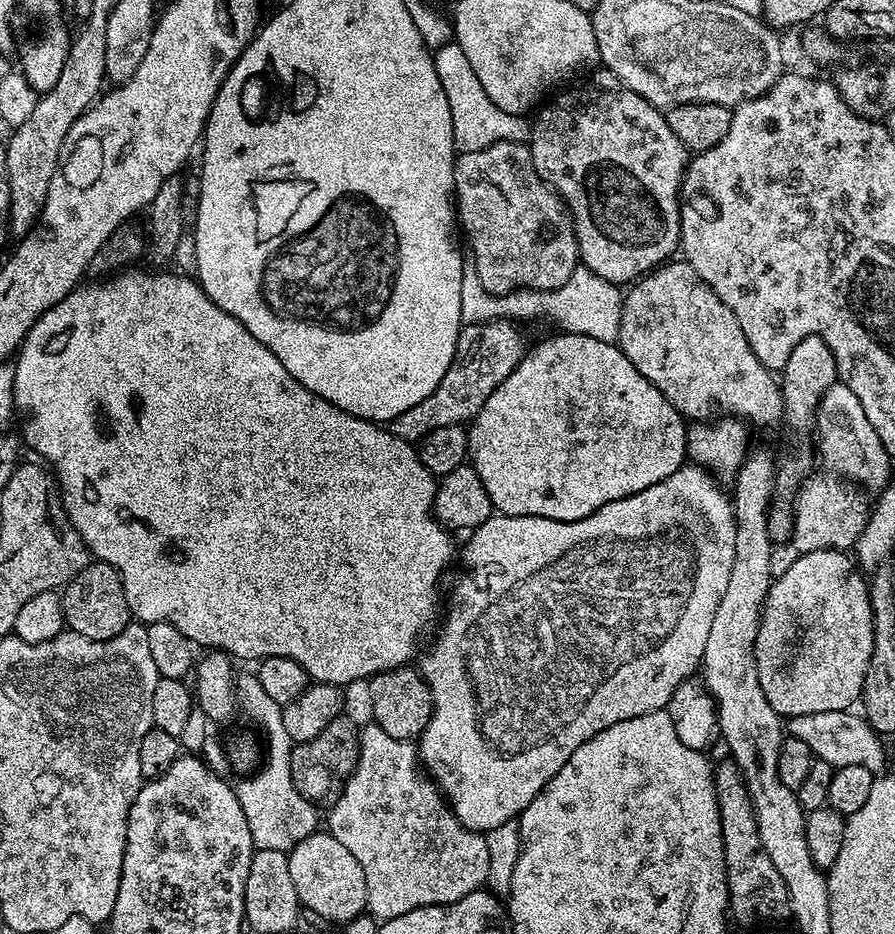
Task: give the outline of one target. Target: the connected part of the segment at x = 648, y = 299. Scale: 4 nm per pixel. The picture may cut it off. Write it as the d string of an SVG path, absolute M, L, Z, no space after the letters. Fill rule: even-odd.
M665 263L639 277L627 289L629 292L623 297L620 315L618 346L626 358L634 362L634 370L650 381L689 421L708 422L716 417L743 418L756 424L779 425L784 419L784 395L773 373L764 368L754 350L750 350L750 342L746 334L742 334L738 318L734 318L730 306L726 306L718 294L714 294L714 290L710 290L710 286L698 278L688 263L672 263Z

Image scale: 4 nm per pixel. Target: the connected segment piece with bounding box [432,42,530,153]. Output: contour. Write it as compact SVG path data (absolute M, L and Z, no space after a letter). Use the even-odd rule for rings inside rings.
M455 42L446 43L441 48L435 49L432 61L434 62L434 70L438 70L438 78L442 82L442 90L446 90L446 102L450 102L452 142L457 153L482 150L499 140L519 140L524 142L529 139L529 121L527 119L524 121L525 117L523 115L515 116L498 106L494 106L494 102L490 102L490 94L486 94L482 82L478 82L478 74L474 74L470 61L462 51L462 46L458 46Z

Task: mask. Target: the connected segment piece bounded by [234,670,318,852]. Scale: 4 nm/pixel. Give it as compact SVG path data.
M237 671L235 679L236 703L248 707L248 716L264 731L262 748L266 755L255 774L249 775L241 784L235 785L236 797L242 806L242 814L246 814L246 826L250 826L250 838L257 849L278 850L288 852L295 844L302 842L312 832L317 831L317 805L305 798L294 786L294 778L290 774L290 758L294 741L286 734L286 726L282 726L283 707L262 690L262 682L258 682L255 671Z

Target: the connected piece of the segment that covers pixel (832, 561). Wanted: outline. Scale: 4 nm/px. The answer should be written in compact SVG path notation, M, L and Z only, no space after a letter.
M838 548L814 550L812 553L802 554L786 574L773 579L772 588L764 603L764 613L760 619L758 638L754 642L754 658L758 670L758 682L762 682L762 694L766 694L766 702L774 706L774 710L782 718L797 716L798 714L818 714L838 710L839 712L851 709L852 703L861 699L866 678L866 666L870 666L870 654L874 650L874 622L872 621L872 606L868 597L870 587L867 579L863 580L861 569L855 559L847 551Z

